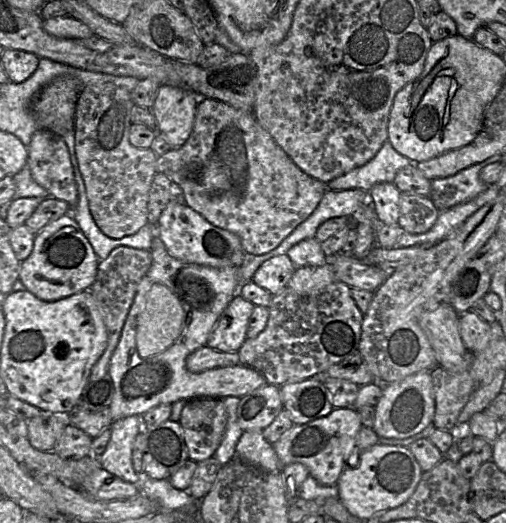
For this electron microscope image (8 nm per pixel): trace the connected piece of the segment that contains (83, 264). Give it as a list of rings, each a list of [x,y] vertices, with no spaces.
[[[71,214],[50,222],[35,235],[30,256],[21,262],[19,280],[40,300],[54,302],[90,290],[95,281],[99,259]]]

